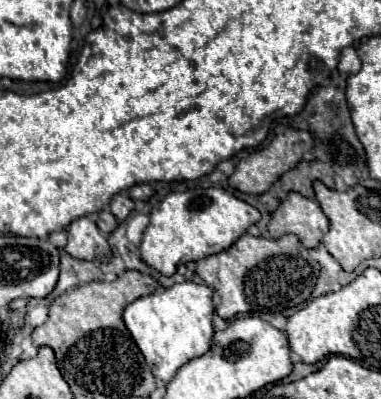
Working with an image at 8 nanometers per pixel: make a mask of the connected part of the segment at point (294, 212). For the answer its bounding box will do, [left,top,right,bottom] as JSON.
[268,193,330,249]

